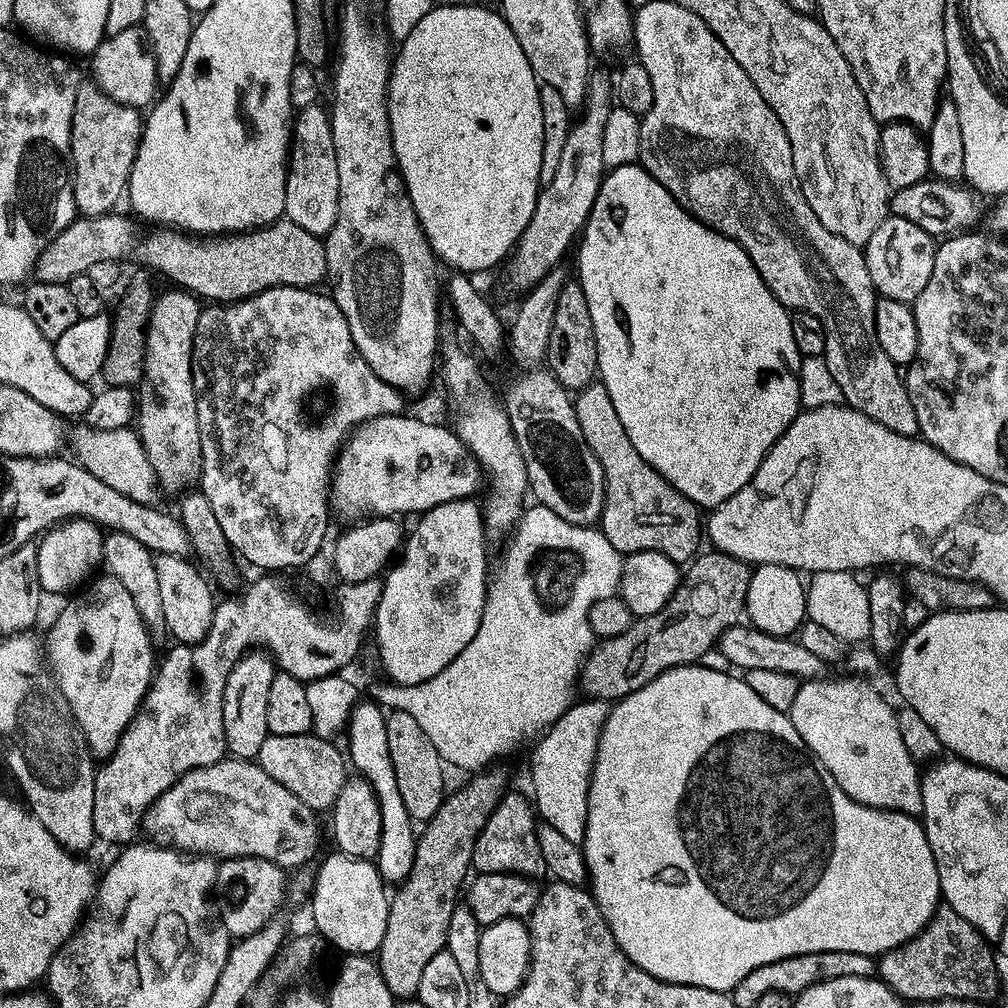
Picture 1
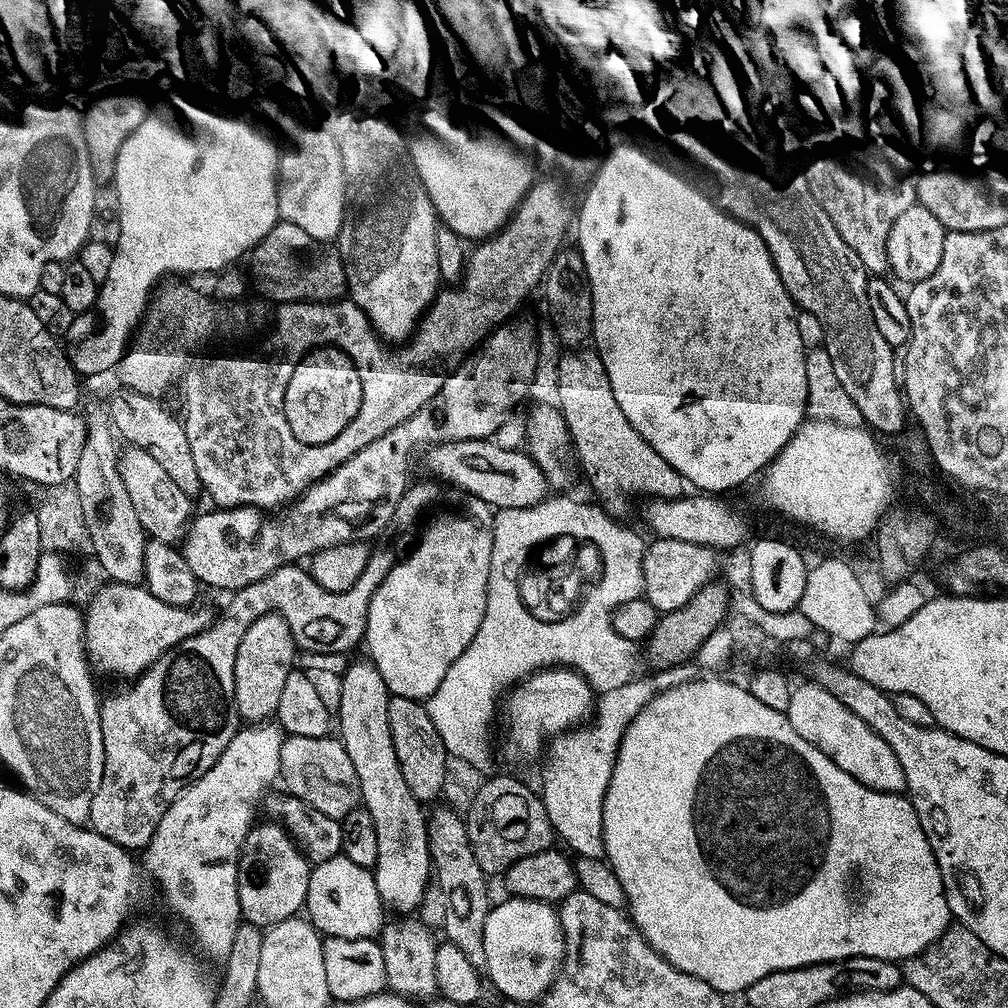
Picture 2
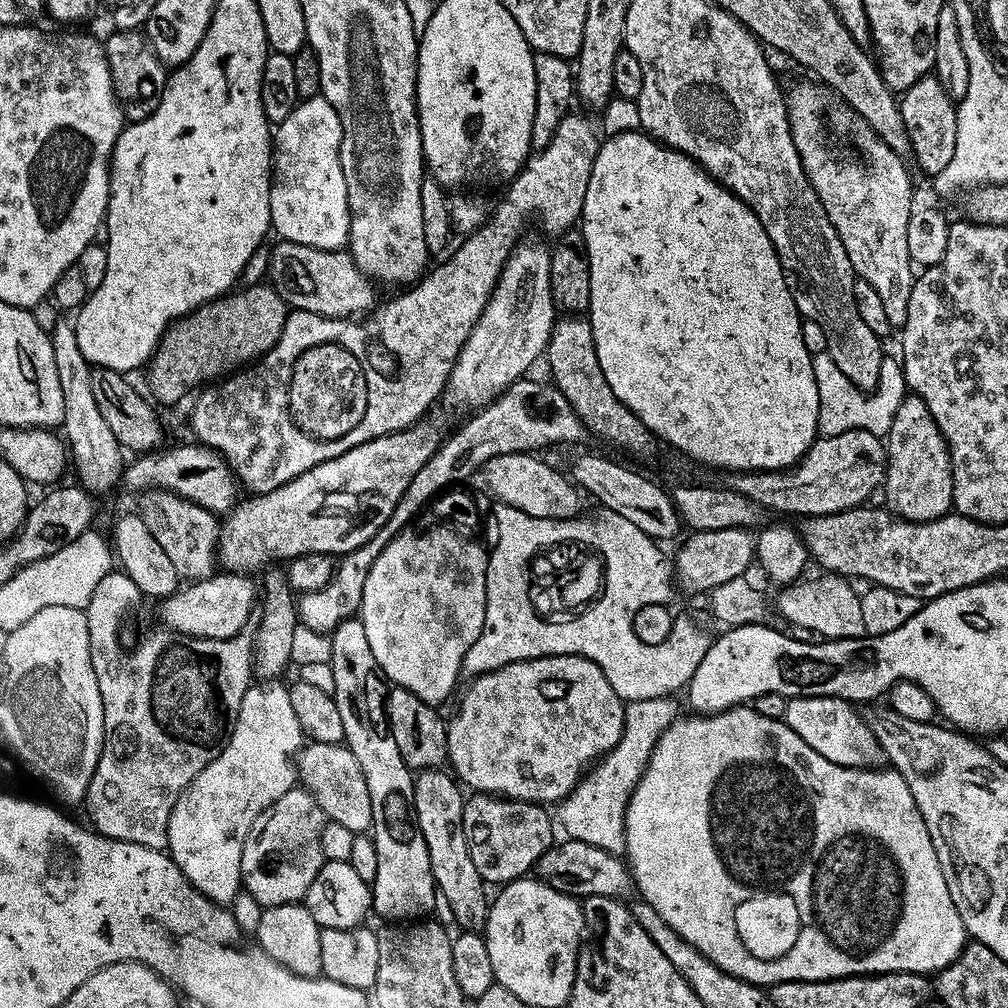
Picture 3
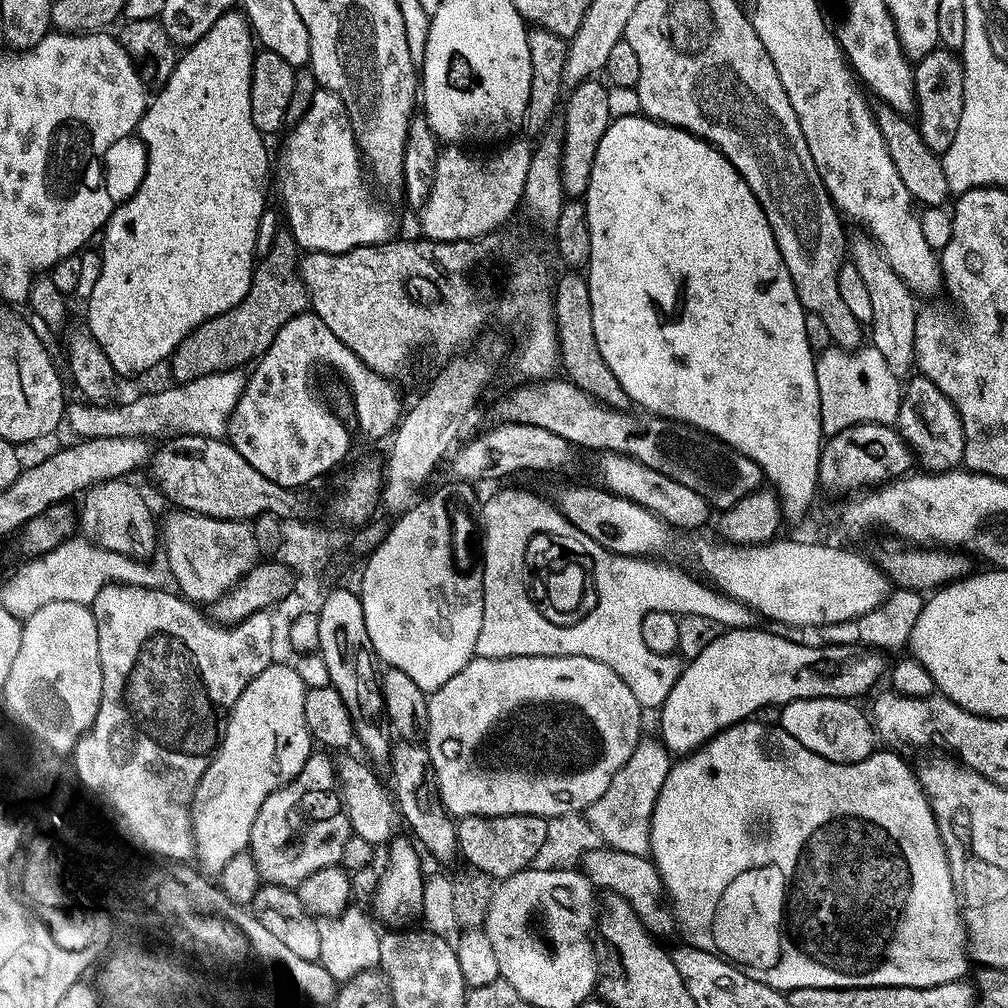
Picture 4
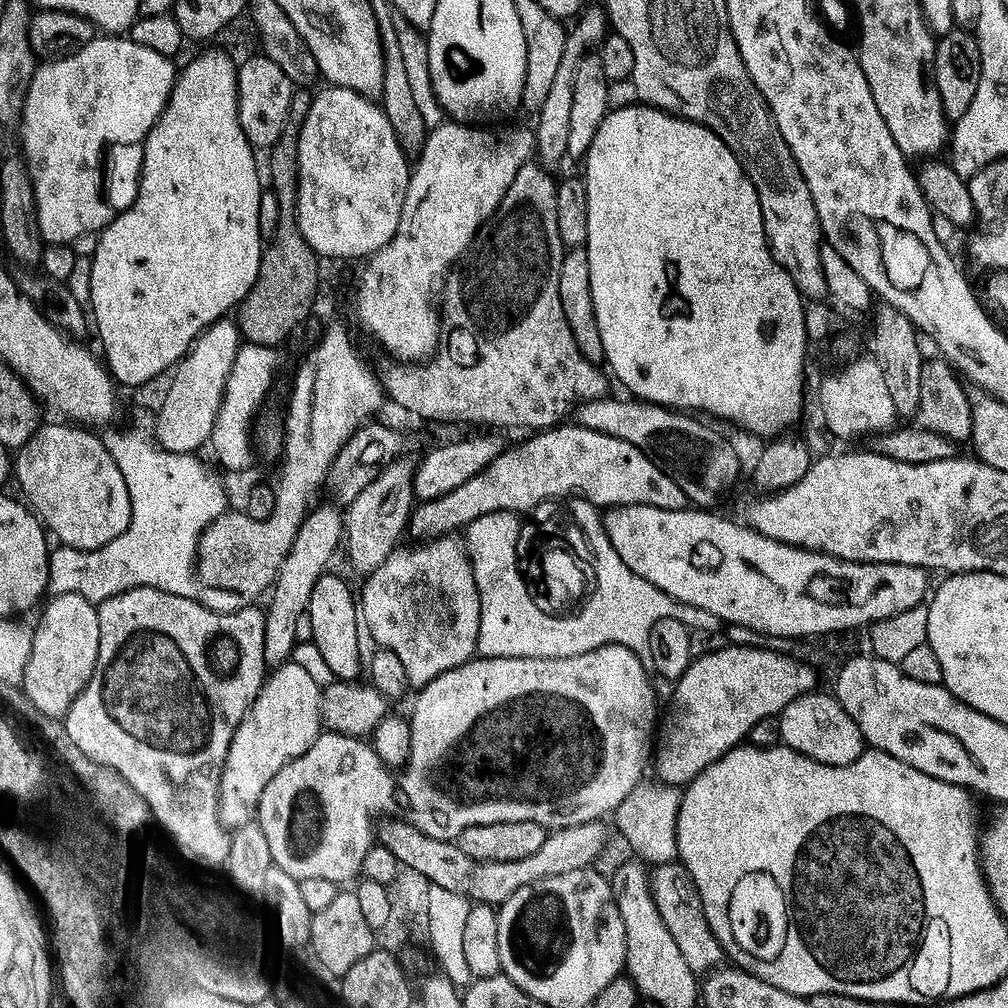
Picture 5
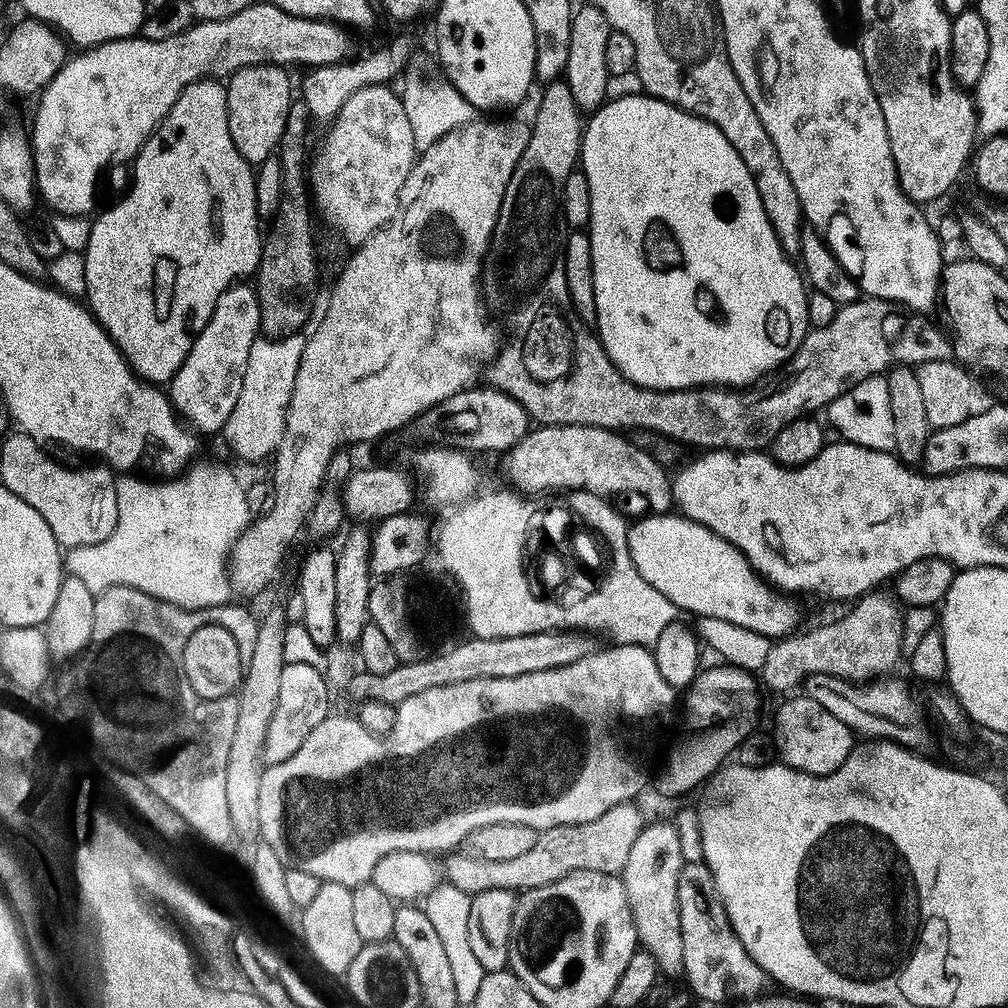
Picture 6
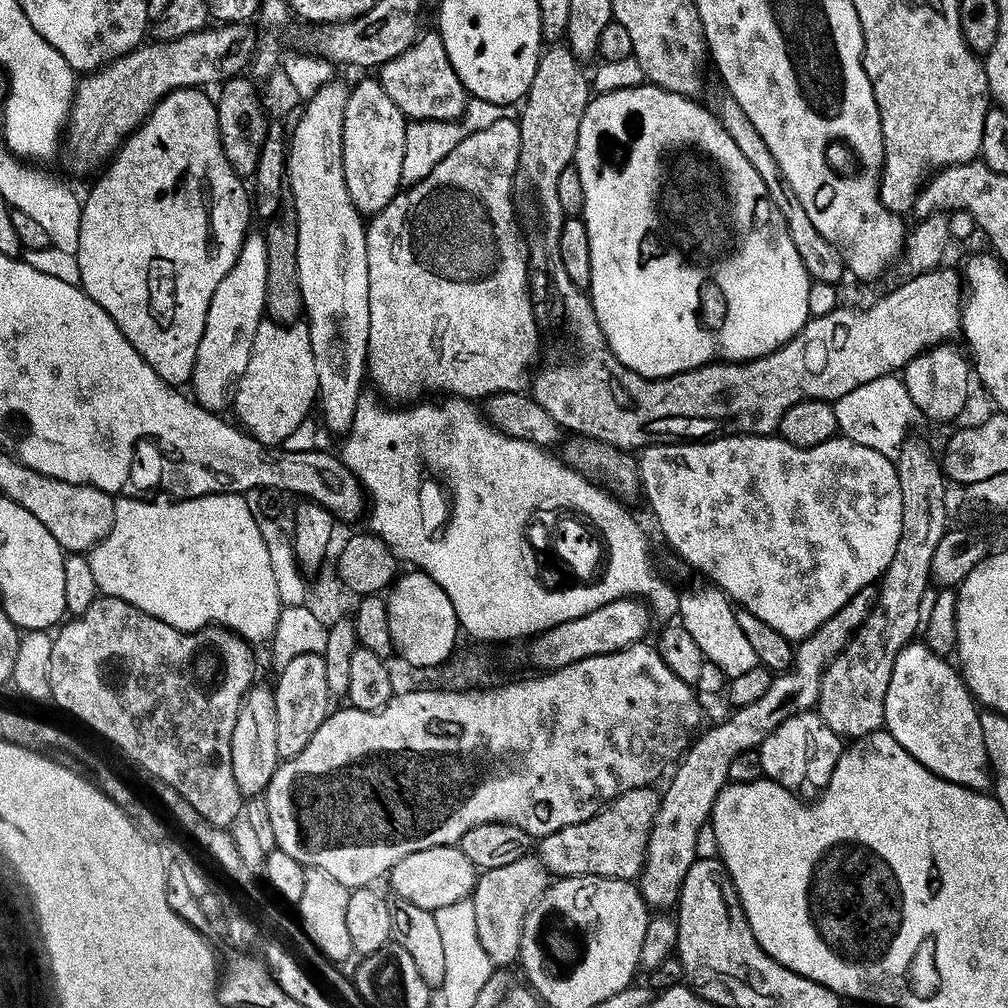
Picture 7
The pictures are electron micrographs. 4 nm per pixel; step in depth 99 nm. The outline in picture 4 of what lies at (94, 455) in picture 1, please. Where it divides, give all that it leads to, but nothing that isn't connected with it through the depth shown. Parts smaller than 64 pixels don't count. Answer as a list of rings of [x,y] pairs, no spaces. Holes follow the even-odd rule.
[[[172,510],[172,513],[162,520],[162,552],[163,548],[164,556],[168,559],[168,568],[172,571],[172,580],[177,584],[175,587],[178,589],[179,595],[200,606],[215,604],[218,598],[227,594],[258,563],[256,536],[247,523],[239,520],[219,520],[183,510]]]

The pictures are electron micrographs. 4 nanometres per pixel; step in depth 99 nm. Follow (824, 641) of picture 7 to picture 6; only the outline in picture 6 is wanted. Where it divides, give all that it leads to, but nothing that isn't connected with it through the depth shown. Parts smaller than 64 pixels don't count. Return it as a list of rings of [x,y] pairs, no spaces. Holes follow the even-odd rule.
[[[660,820],[657,824],[645,823],[638,838],[634,838],[634,846],[630,849],[622,873],[626,898],[630,902],[636,927],[637,941],[642,945],[643,951],[656,957],[656,965],[665,977],[679,977],[684,970],[682,926],[678,910],[678,882],[684,873],[684,866],[677,825]]]

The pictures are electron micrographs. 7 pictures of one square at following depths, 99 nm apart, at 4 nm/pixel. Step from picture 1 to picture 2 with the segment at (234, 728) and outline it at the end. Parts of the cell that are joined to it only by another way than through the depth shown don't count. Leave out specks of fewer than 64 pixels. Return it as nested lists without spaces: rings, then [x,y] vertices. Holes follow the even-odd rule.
[[[267,612],[250,624],[239,642],[234,662],[234,700],[237,717],[248,724],[265,723],[277,710],[283,683],[294,671],[296,647],[284,616]]]

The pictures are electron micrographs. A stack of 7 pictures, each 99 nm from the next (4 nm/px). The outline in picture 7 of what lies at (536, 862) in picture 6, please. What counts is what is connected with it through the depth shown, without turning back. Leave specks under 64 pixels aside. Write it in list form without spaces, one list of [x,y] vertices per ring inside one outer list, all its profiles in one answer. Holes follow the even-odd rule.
[[[655,787],[635,788],[608,801],[599,812],[578,822],[574,826],[566,826],[562,830],[554,830],[554,834],[541,836],[538,840],[540,852],[538,859],[545,872],[556,878],[565,876],[609,876],[615,880],[635,881],[644,867],[644,855],[648,849],[648,839],[656,811],[660,809],[659,791]]]

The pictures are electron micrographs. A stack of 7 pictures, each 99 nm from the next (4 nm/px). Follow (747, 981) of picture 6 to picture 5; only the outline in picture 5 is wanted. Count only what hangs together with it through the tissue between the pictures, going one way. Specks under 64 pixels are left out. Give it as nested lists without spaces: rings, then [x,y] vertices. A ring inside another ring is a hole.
[[[676,862],[655,865],[650,872],[650,883],[658,914],[666,930],[670,930],[670,938],[674,938],[682,958],[686,958],[686,966],[690,966],[690,970],[697,974],[707,974],[721,967],[725,959],[724,947],[718,938],[714,938],[704,907],[700,905],[700,896],[694,891],[683,867]]]

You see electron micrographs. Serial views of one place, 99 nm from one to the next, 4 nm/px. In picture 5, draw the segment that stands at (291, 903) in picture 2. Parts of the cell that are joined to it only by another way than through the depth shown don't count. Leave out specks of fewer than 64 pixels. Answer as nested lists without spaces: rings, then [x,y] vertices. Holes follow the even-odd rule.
[[[330,731],[317,736],[301,756],[294,757],[270,778],[254,809],[266,836],[271,863],[299,881],[306,878],[355,881],[361,875],[360,866],[366,852],[374,844],[374,824],[372,828],[368,808],[372,812],[392,812],[396,808],[396,780],[391,775],[395,776],[378,758],[371,743]]]

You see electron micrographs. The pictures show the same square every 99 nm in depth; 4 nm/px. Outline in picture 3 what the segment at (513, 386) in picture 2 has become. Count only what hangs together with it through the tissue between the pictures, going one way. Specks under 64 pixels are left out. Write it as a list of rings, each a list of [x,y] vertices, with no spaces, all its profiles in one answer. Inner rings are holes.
[[[424,423],[364,442],[274,490],[249,495],[249,500],[237,503],[220,526],[219,567],[225,572],[256,574],[273,562],[291,562],[315,552],[347,554],[370,542],[394,514],[410,478],[440,449],[439,430]]]

